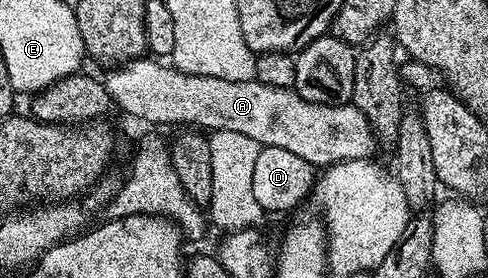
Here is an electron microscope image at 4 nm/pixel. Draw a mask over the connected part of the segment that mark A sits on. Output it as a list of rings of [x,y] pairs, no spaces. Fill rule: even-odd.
[[[155,58],[130,60],[110,70],[105,85],[114,107],[144,120],[147,126],[183,124],[179,126],[236,131],[264,148],[281,146],[281,150],[289,150],[289,154],[297,154],[297,158],[305,158],[305,162],[316,166],[366,160],[377,145],[369,122],[352,103],[314,104],[290,88],[265,86],[257,79],[226,81],[211,76],[190,76]]]

